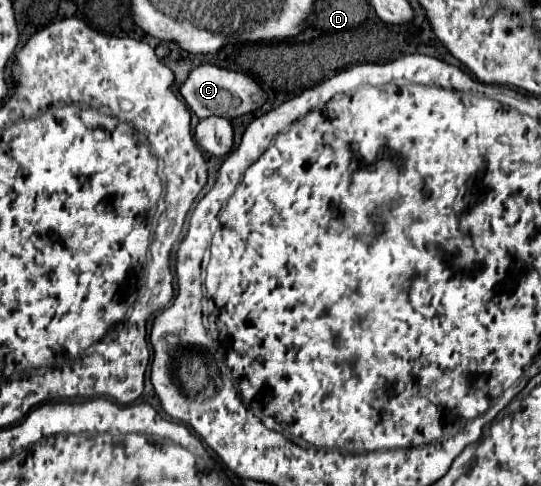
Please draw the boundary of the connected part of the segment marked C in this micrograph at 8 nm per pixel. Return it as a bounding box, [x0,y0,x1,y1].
[179,65,267,119]

